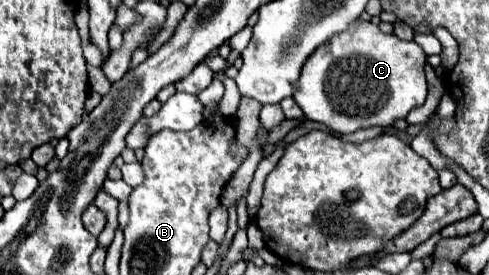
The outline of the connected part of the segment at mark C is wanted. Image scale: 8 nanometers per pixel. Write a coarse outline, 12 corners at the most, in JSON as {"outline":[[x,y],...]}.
{"outline":[[353,21],[303,65],[293,99],[339,133],[427,99],[415,41]]}

